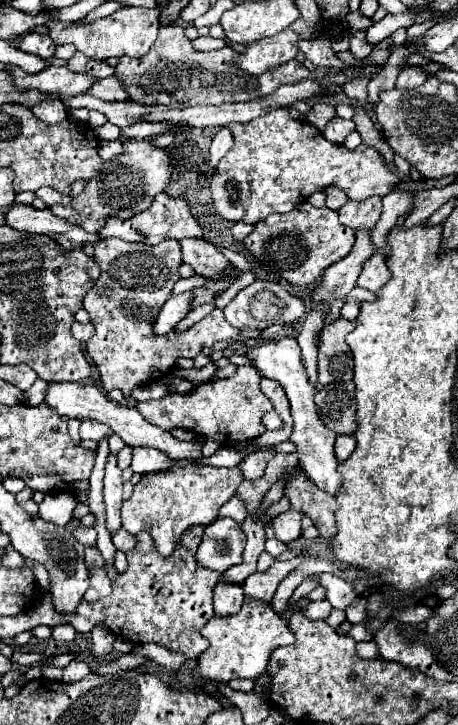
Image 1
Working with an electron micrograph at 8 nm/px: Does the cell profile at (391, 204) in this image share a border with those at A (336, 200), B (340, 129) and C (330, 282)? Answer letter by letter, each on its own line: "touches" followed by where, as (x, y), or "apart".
A: apart
B: apart
C: touches (372, 241)

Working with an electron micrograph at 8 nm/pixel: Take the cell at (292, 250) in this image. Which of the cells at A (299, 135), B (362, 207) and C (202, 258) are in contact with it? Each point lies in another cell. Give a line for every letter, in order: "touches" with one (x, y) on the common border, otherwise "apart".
A: touches (281, 213)
B: touches (341, 222)
C: apart

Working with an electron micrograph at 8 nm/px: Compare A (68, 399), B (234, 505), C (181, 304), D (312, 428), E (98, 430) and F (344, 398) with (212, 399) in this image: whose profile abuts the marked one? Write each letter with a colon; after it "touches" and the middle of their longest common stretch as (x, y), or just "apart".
A: touches (147, 419)
B: apart
C: apart
D: touches (257, 370)
E: apart
F: apart

